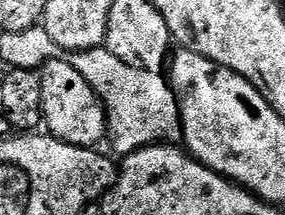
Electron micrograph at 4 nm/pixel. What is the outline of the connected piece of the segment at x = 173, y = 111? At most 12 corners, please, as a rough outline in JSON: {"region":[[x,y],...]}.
{"region":[[105,46],[69,55],[119,156],[182,140],[165,75]]}

